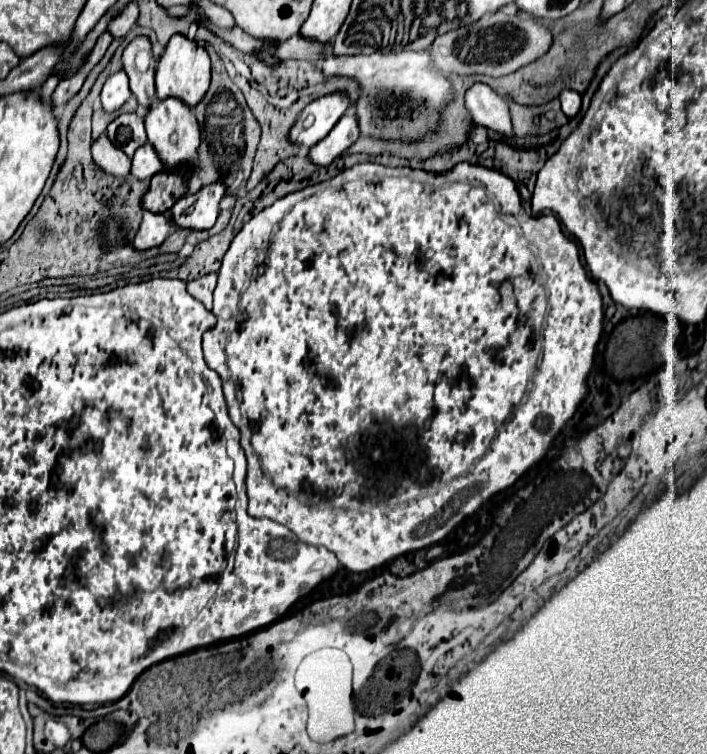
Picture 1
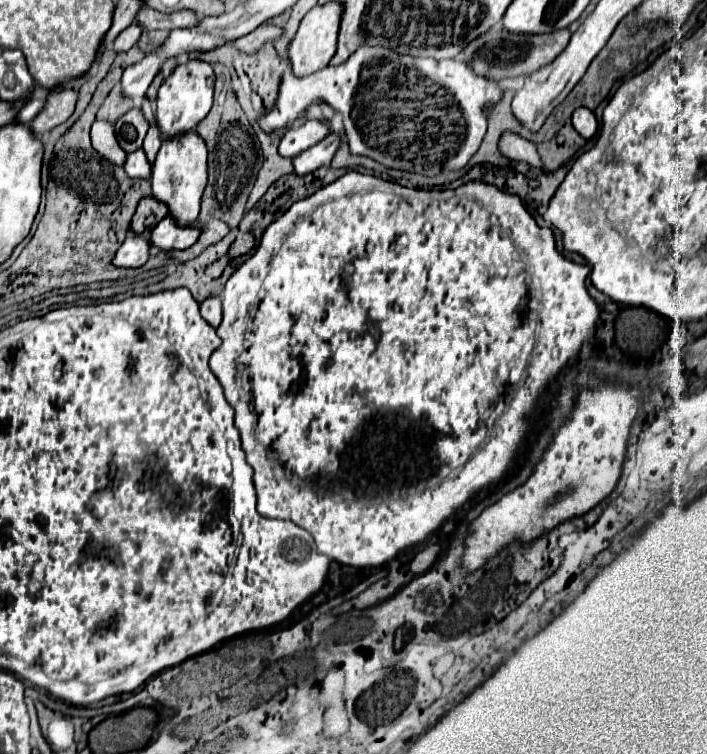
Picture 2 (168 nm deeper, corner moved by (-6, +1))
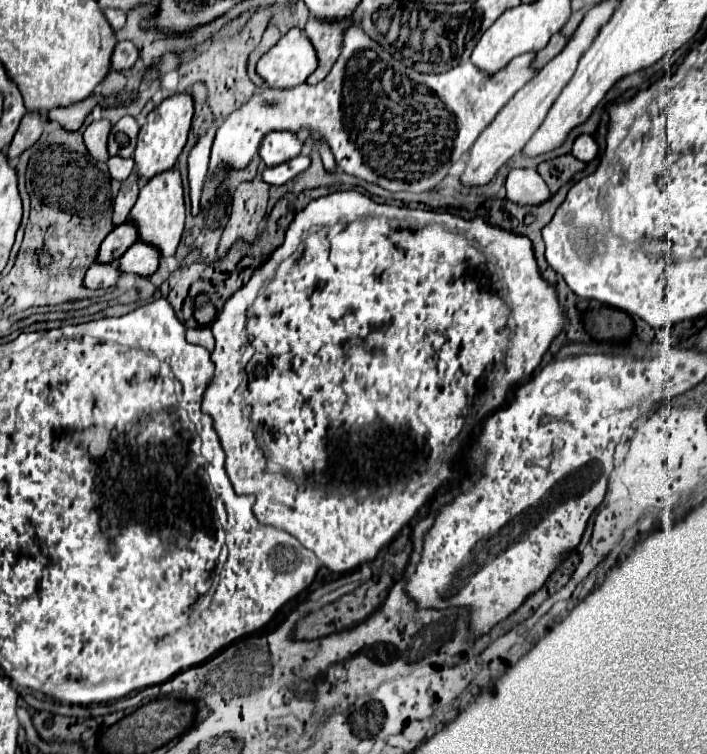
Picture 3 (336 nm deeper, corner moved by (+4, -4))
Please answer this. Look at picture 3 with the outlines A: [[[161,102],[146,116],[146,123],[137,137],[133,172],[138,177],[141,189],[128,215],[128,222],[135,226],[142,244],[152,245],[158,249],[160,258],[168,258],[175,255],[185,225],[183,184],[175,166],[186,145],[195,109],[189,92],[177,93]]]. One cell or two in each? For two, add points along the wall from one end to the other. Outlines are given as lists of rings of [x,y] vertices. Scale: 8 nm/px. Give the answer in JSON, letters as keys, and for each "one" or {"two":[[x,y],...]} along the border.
{"A":{"two":[[174,168],[172,167],[160,172],[141,185]]}}

